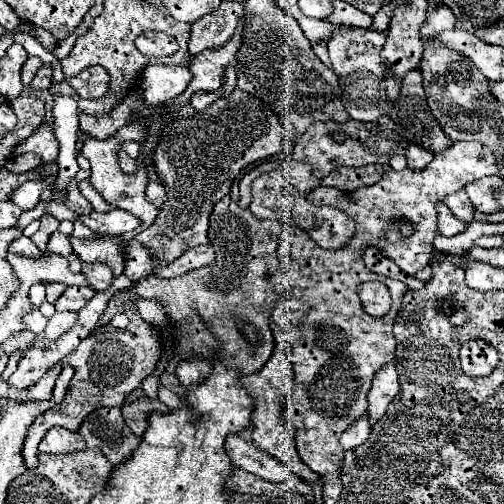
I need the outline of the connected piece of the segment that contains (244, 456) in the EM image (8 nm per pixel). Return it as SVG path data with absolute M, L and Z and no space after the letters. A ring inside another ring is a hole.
M227 435L225 451L235 467L251 471L253 475L267 479L267 481L285 483L287 489L301 493L307 503L313 501L313 493L311 493L311 487L307 483L303 483L297 475L289 473L289 469L283 463L275 461L273 457L263 453L259 447L245 441L241 435Z

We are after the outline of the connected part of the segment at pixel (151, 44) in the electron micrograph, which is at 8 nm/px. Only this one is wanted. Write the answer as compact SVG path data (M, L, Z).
M147 31L139 35L135 45L143 55L151 55L151 57L173 55L177 51L177 41L171 35L159 33L159 31Z

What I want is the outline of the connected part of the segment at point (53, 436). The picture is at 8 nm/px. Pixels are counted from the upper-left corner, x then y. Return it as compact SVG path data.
M63 427L49 429L43 441L39 443L39 451L47 454L66 454L71 451L84 450L86 444L79 433L71 433Z

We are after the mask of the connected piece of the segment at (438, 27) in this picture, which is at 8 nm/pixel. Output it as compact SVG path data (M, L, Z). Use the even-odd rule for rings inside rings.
M441 5L441 7L437 7L433 13L427 15L427 19L425 19L425 23L421 25L419 33L425 35L425 37L431 37L431 35L441 33L441 31L445 31L445 29L453 29L453 25L455 25L455 15L451 13L449 7Z

